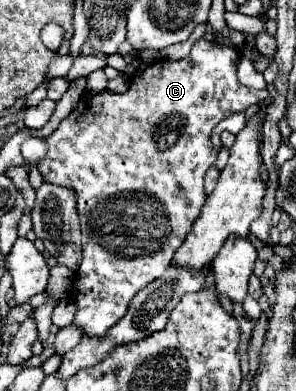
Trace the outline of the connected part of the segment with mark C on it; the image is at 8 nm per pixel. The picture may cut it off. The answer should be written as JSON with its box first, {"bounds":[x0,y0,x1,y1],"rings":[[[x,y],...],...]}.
{"bounds":[38,38,268,338],"rings":[[[200,38],[184,60],[158,60],[136,74],[124,94],[110,90],[100,94],[84,92],[70,116],[46,138],[48,152],[38,160],[44,182],[76,192],[84,258],[76,272],[72,300],[78,306],[74,324],[80,326],[86,336],[104,338],[126,314],[128,302],[136,292],[160,278],[182,246],[208,198],[204,174],[216,156],[214,146],[210,146],[212,128],[220,120],[244,112],[268,96],[268,90],[252,90],[238,82],[238,60],[240,54],[232,46],[220,46]]]}

